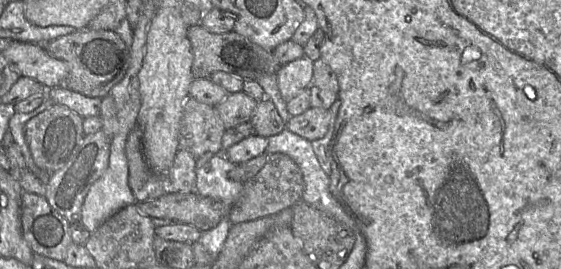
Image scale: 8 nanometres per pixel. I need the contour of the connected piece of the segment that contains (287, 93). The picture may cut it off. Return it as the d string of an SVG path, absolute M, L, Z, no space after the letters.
M303 56L282 66L277 72L277 84L285 102L302 90L310 88L313 81L314 62Z

